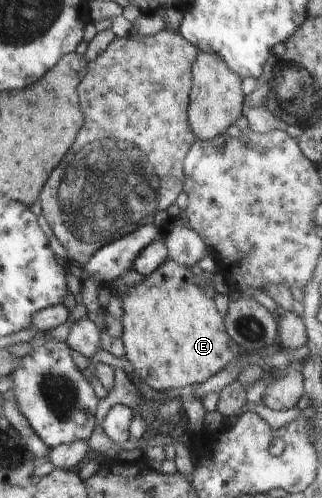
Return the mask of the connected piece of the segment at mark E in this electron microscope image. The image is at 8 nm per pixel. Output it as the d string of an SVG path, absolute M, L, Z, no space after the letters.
M168 258L140 283L120 291L122 343L139 379L154 391L202 383L221 372L238 351L214 302L192 283L192 271Z

